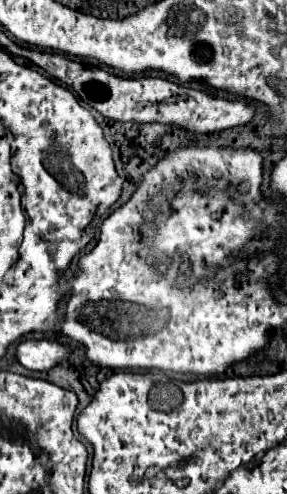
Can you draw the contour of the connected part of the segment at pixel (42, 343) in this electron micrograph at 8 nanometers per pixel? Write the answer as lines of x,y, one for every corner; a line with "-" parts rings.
24,340
16,346
16,358
28,370
50,370
66,356
68,348
50,340

